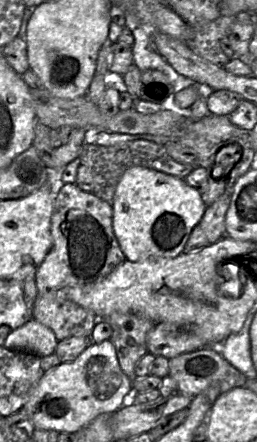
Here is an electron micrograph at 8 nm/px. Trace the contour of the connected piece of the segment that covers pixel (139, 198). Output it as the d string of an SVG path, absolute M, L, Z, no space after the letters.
M131 167L124 171L117 184L113 200L113 228L119 246L130 262L152 258L174 258L183 253L192 230L198 225L207 208L198 189L177 178L146 167Z

